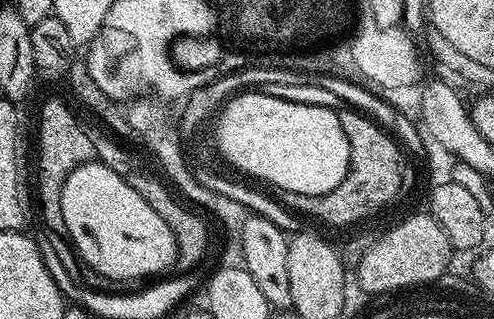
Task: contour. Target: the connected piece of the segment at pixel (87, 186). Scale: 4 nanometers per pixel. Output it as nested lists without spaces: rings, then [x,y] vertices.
[[[98,160],[86,162],[78,166],[73,172],[69,172],[69,176],[65,180],[65,188],[61,188],[61,216],[65,220],[66,237],[71,237],[72,243],[70,242],[70,245],[78,257],[95,269],[103,278],[115,278],[117,281],[125,283],[130,283],[132,281],[131,278],[147,278],[145,280],[151,280],[156,276],[162,275],[162,270],[167,270],[170,266],[174,267],[176,265],[175,241],[169,224],[165,224],[165,220],[161,220],[161,216],[157,216],[157,212],[153,212],[153,208],[149,208],[149,204],[145,204],[145,200],[141,200],[141,196],[137,192],[133,192],[133,188],[129,188],[129,184],[121,175],[113,172],[113,168],[109,168],[103,162]]]

